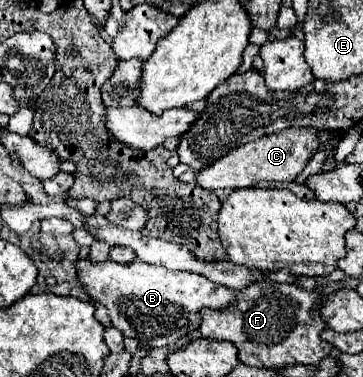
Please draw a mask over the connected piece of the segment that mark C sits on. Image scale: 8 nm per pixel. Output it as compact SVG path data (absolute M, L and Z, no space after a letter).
M314 128L280 130L274 136L262 136L260 140L248 142L248 144L236 148L234 152L226 154L218 162L204 168L198 174L196 182L208 190L248 188L260 180L268 180L268 182L286 182L288 180L288 182L292 182L304 170L304 166L308 164L308 160L314 156L316 150L318 150L318 130L314 130Z

